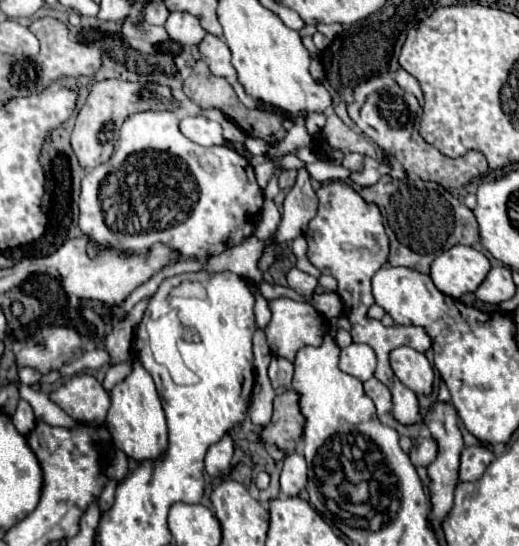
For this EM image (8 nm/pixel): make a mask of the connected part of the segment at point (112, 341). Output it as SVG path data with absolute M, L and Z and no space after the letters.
M149 300L137 302L137 304L133 306L133 310L127 314L127 320L117 322L115 328L107 334L107 338L105 338L105 348L107 348L107 352L111 354L111 364L129 360L129 358L133 356L133 348L131 348L133 332L135 332L135 328L137 328L143 312L147 310L147 302L149 302Z

